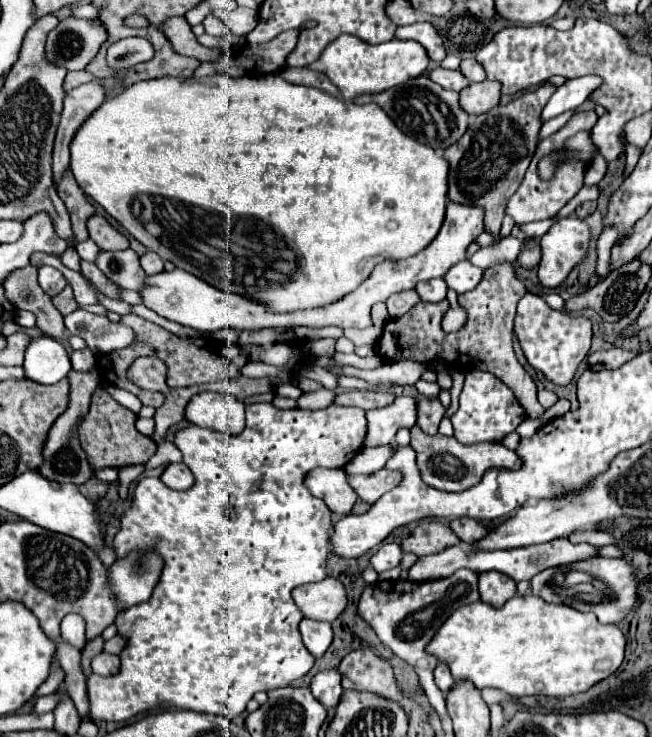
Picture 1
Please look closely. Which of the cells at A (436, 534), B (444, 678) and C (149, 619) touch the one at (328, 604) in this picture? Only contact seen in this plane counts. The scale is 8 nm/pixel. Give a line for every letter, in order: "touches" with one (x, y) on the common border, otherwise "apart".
A: apart
B: apart
C: touches (298, 586)

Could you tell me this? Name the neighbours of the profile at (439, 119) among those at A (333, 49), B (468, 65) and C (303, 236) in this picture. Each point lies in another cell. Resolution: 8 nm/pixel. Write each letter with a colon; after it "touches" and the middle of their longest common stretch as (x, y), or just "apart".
A: touches (391, 87)
B: apart
C: touches (398, 126)

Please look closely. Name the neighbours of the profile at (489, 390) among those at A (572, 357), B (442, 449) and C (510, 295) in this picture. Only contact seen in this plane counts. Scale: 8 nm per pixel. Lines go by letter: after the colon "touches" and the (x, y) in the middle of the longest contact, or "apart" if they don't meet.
A: apart
B: touches (474, 443)
C: touches (505, 384)

